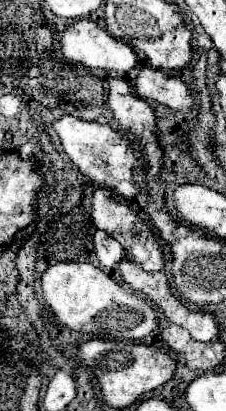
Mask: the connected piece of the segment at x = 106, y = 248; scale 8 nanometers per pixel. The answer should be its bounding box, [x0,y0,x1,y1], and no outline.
[91,229,125,271]

